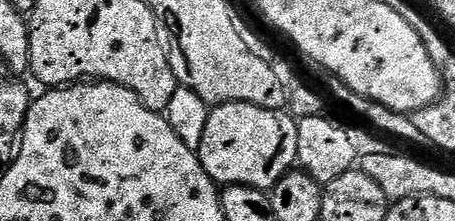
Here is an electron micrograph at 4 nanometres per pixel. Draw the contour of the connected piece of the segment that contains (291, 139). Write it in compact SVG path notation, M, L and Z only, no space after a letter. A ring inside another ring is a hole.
M220 104L211 107L208 126L204 126L204 138L200 138L196 151L204 170L215 184L243 184L269 190L298 164L298 120L286 110L277 112L255 104Z

